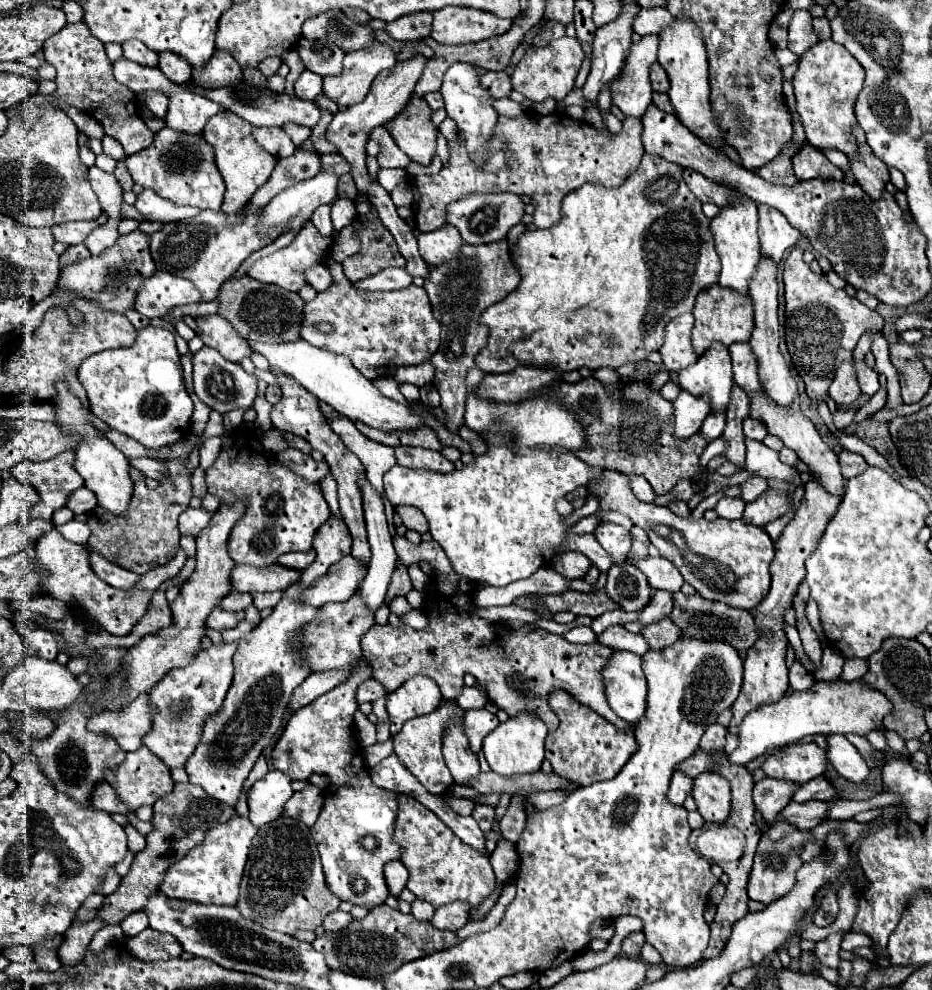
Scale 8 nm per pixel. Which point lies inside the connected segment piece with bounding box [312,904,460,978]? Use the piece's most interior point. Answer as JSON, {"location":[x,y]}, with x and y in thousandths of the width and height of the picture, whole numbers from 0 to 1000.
{"location":[408,953]}

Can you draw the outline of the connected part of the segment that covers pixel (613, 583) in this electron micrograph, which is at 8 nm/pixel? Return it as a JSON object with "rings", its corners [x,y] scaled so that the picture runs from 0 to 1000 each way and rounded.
{"rings":[[[670,568],[670,572],[655,574],[648,596],[672,618],[687,618],[702,598],[691,580],[674,568]]]}

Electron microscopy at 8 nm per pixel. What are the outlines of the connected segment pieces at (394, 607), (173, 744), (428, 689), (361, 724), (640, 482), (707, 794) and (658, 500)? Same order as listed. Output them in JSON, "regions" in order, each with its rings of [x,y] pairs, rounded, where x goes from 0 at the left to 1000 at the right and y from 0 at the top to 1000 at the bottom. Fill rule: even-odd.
{"regions":[[[[427,602],[427,604],[423,604],[421,608],[418,608],[418,618],[423,618],[425,622],[433,622],[433,620],[438,620],[438,618],[442,618],[444,614],[438,610],[438,606],[433,604],[433,602]]],[[[240,648],[236,653],[225,651],[225,655],[217,655],[215,659],[210,659],[202,673],[185,675],[182,679],[178,679],[176,685],[163,695],[161,705],[170,715],[170,723],[165,725],[163,739],[155,743],[155,754],[159,754],[174,770],[178,770],[180,776],[197,774],[197,770],[215,749],[221,725],[236,717],[251,685],[249,665],[253,655],[255,648]]],[[[446,683],[416,701],[414,717],[418,723],[418,739],[425,741],[440,725],[466,719],[474,709],[472,695],[464,685]]],[[[385,716],[380,721],[380,735],[388,755],[398,754],[405,751],[403,733],[398,730],[394,723]]],[[[676,479],[674,483],[676,483],[678,497],[680,497],[680,501],[685,505],[689,505],[689,507],[700,507],[702,505],[704,499],[702,499],[700,491],[695,491],[695,485],[693,483],[687,483],[687,481],[680,481],[680,479]]],[[[753,780],[749,786],[745,786],[742,796],[749,820],[758,830],[779,830],[783,818],[785,818],[785,804],[783,804],[783,792],[770,782]]],[[[732,484],[719,497],[717,497],[717,499],[714,499],[710,502],[704,501],[701,508],[708,511],[715,511],[717,507],[723,504],[738,507],[745,501],[745,499],[746,497],[742,494],[741,486]]]]}

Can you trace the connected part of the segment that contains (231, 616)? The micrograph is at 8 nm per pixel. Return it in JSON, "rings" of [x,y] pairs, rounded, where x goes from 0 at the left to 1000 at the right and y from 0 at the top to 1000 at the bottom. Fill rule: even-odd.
{"rings":[[[232,612],[232,614],[225,618],[223,626],[221,626],[221,632],[230,634],[230,636],[242,636],[242,634],[251,634],[253,630],[255,630],[253,618],[245,618],[245,616],[236,614],[236,612]]]}

